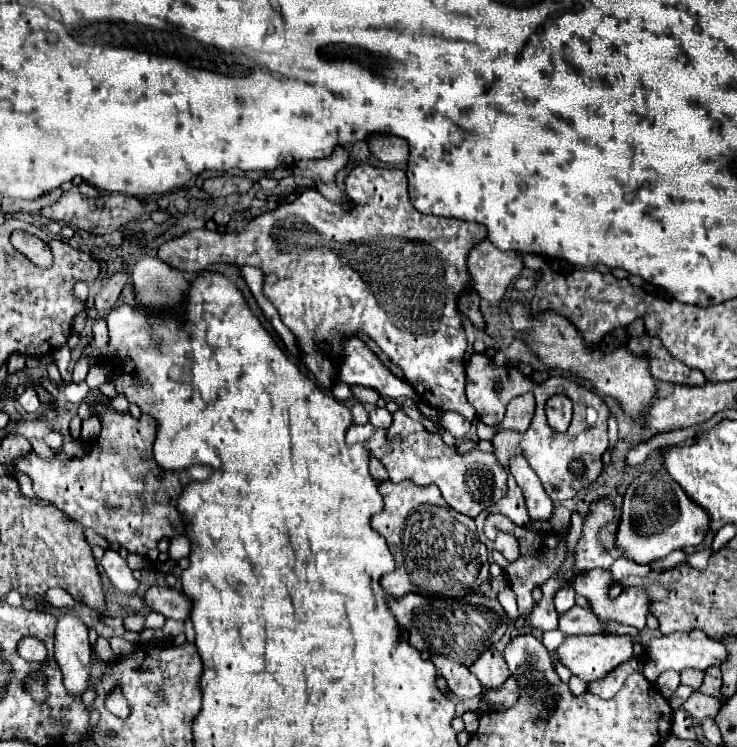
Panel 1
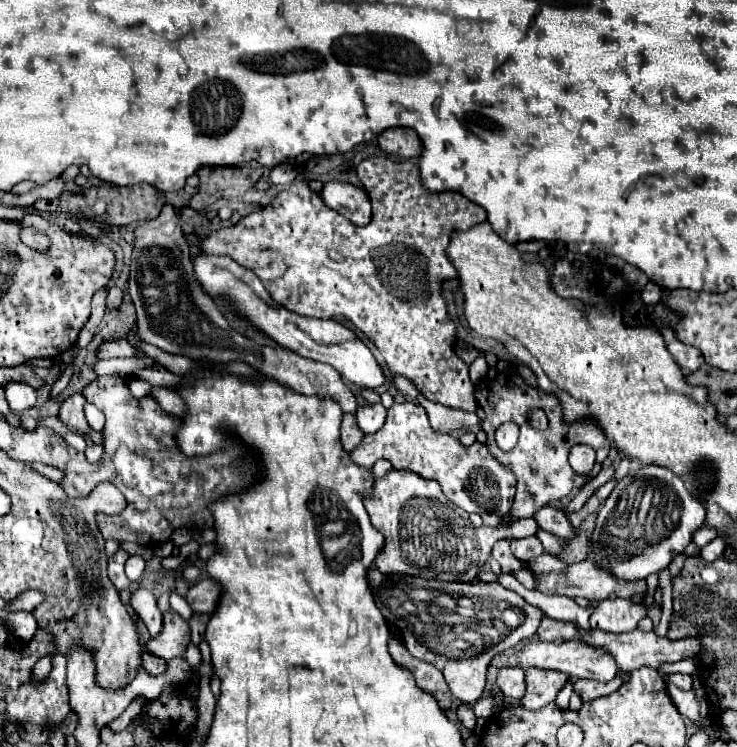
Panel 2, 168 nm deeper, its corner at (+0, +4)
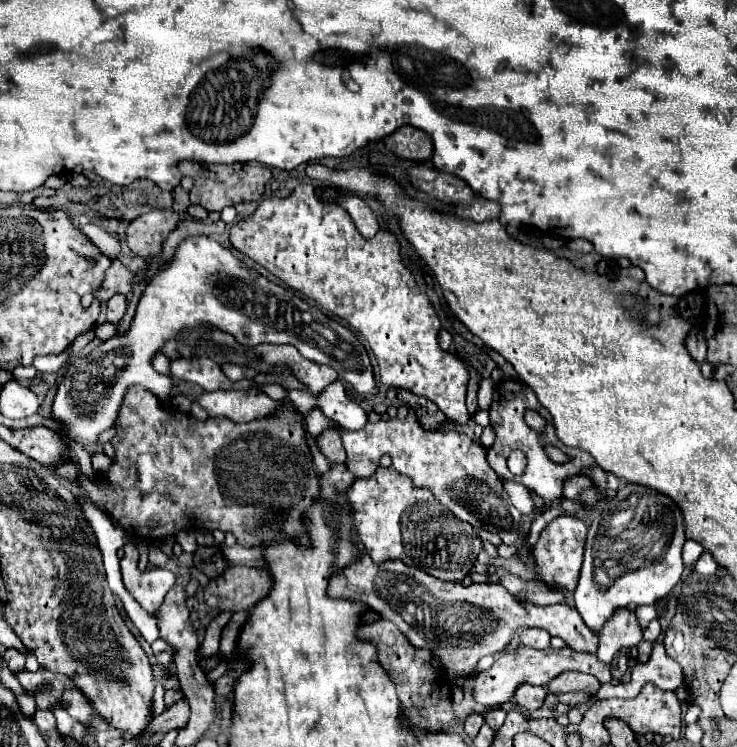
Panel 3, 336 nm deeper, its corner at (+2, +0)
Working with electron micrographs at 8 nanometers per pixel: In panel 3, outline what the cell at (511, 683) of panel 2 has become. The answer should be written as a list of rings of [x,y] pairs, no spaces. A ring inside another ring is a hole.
[[[519,685],[517,693],[515,693],[515,701],[527,709],[527,711],[535,711],[541,709],[547,697],[547,689],[545,687],[533,687],[533,685]]]

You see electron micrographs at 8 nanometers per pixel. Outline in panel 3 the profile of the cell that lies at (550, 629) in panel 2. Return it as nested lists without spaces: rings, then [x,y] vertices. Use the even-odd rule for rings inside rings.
[[[521,629],[519,641],[521,645],[533,647],[533,649],[547,649],[551,635],[545,629]]]

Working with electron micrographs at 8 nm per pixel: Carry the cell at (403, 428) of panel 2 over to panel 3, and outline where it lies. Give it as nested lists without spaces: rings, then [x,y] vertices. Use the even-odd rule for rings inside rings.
[[[409,415],[405,421],[397,417],[379,423],[369,421],[359,431],[347,431],[339,425],[335,425],[335,429],[341,433],[343,447],[347,449],[345,465],[355,477],[371,477],[379,465],[381,455],[389,455],[393,459],[393,467],[401,475],[411,477],[415,487],[429,489],[437,501],[441,501],[477,531],[485,529],[489,533],[497,533],[505,545],[517,547],[517,557],[527,567],[535,567],[535,557],[525,539],[529,535],[531,523],[547,509],[547,505],[543,509],[535,507],[529,515],[521,515],[511,505],[509,495],[503,489],[503,479],[489,467],[487,449],[469,435],[457,431],[427,431],[413,415]]]

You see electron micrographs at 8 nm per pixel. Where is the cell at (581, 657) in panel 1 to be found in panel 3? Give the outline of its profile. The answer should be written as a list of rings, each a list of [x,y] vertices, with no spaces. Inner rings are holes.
[[[517,647],[511,653],[503,653],[501,657],[495,659],[493,667],[487,671],[477,673],[475,677],[475,685],[473,685],[473,699],[485,707],[485,709],[493,709],[499,707],[507,701],[511,701],[513,693],[517,691],[517,687],[521,683],[529,683],[529,685],[547,685],[551,679],[555,679],[559,673],[563,671],[581,671],[581,673],[589,673],[593,677],[597,677],[601,683],[609,683],[613,681],[611,677],[611,665],[603,665],[593,653],[579,653],[573,651],[569,647],[563,649],[545,649],[545,651],[535,651],[531,647]]]

